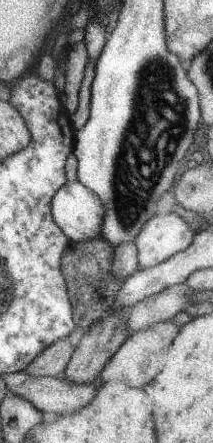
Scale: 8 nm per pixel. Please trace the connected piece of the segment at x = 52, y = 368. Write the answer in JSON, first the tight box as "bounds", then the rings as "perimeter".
{"bounds":[23,337,75,378],"perimeter":[[[68,337],[57,340],[48,348],[45,348],[37,358],[33,358],[33,361],[25,366],[23,372],[27,376],[35,376],[35,378],[60,377],[65,371],[74,351],[75,347],[69,342]]]}

